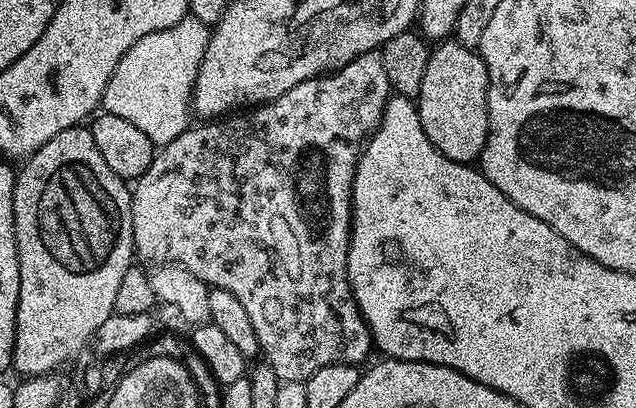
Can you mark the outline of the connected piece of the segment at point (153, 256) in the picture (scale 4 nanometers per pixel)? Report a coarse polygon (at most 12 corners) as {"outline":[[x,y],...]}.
{"outline":[[379,52],[155,151],[132,248],[303,384],[360,366]]}

